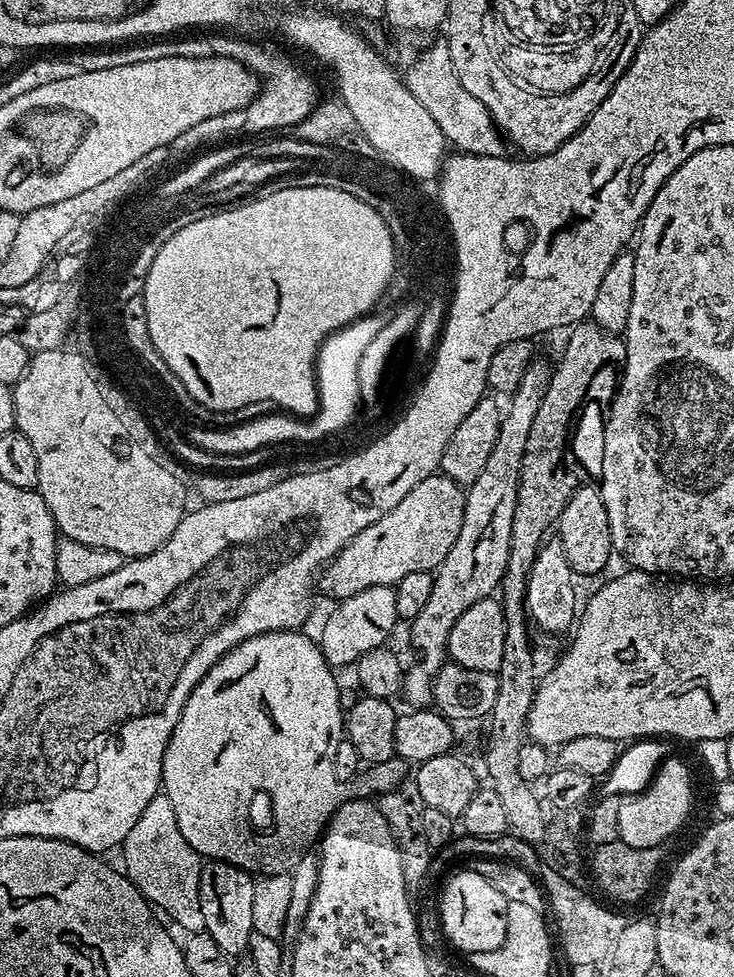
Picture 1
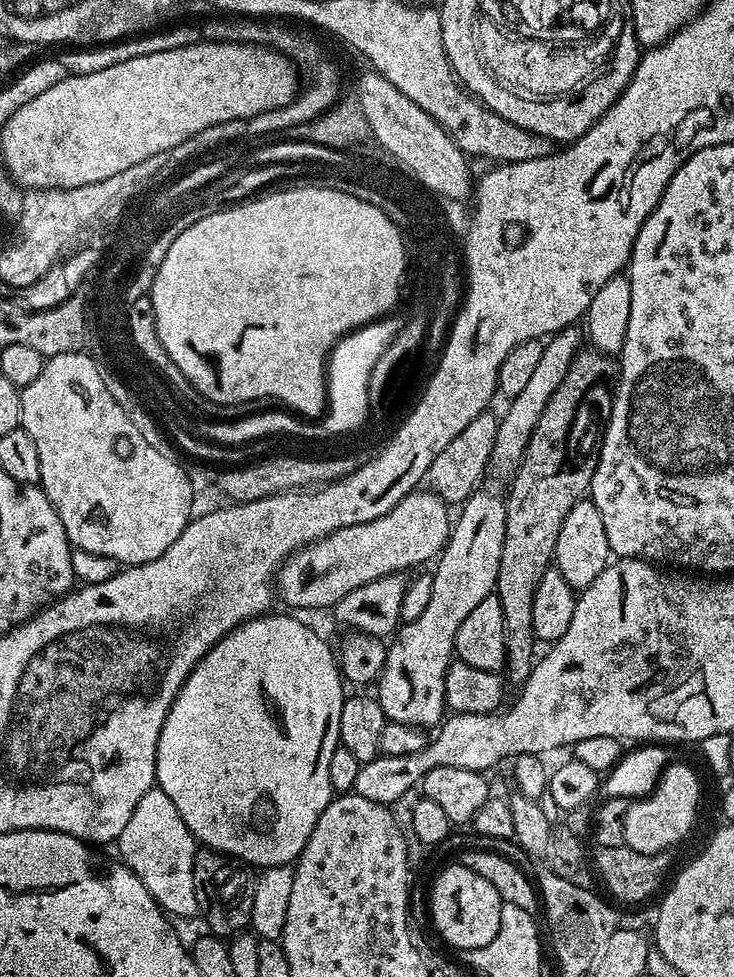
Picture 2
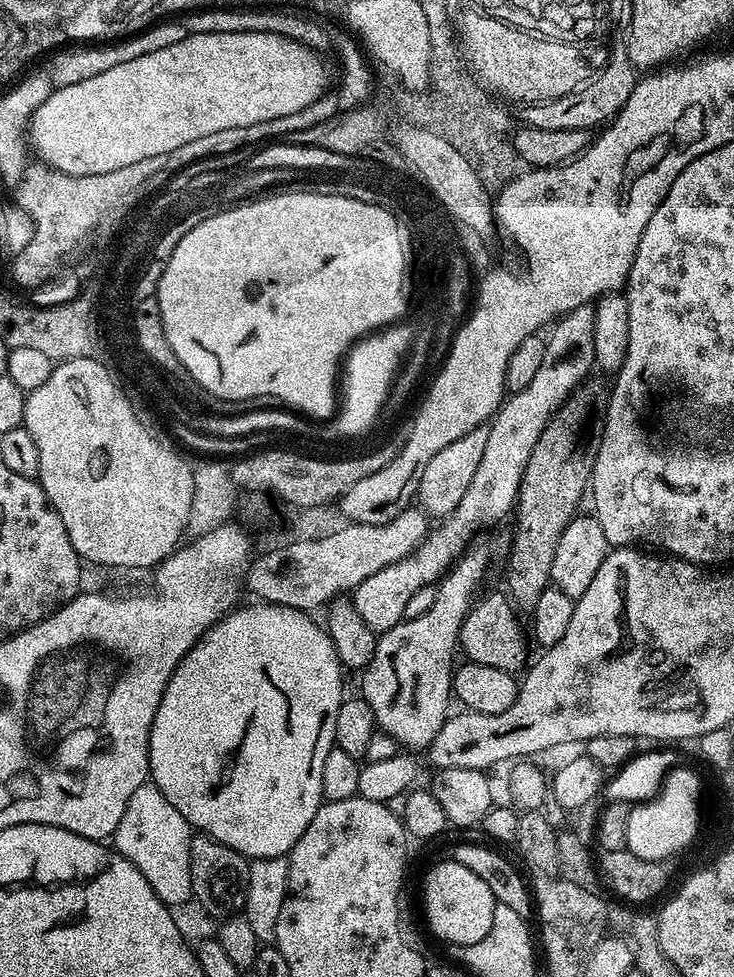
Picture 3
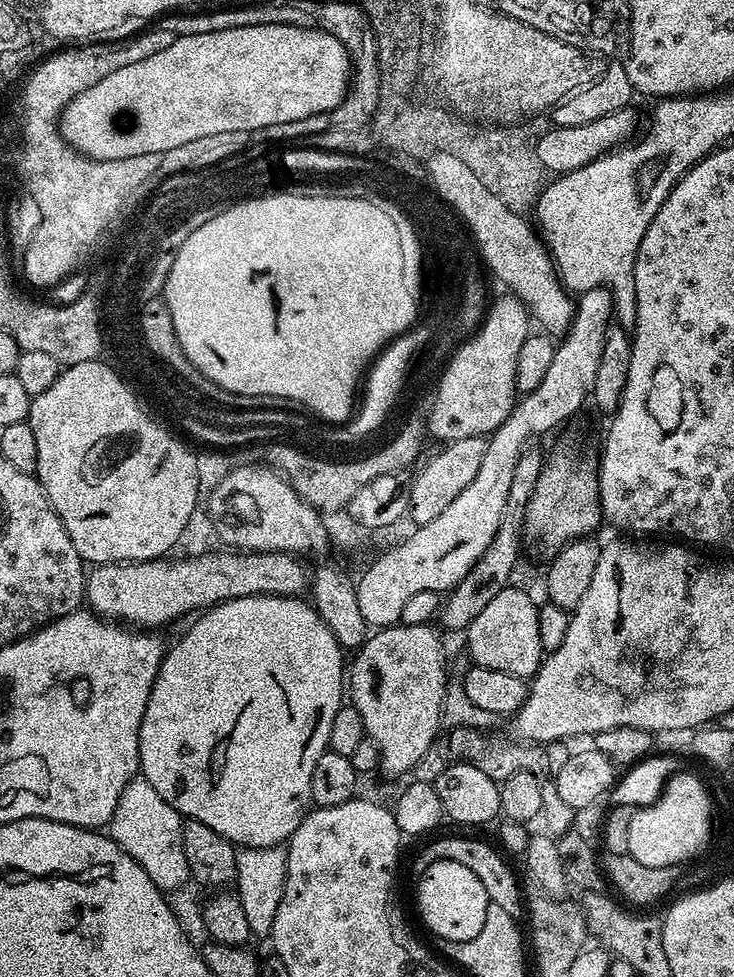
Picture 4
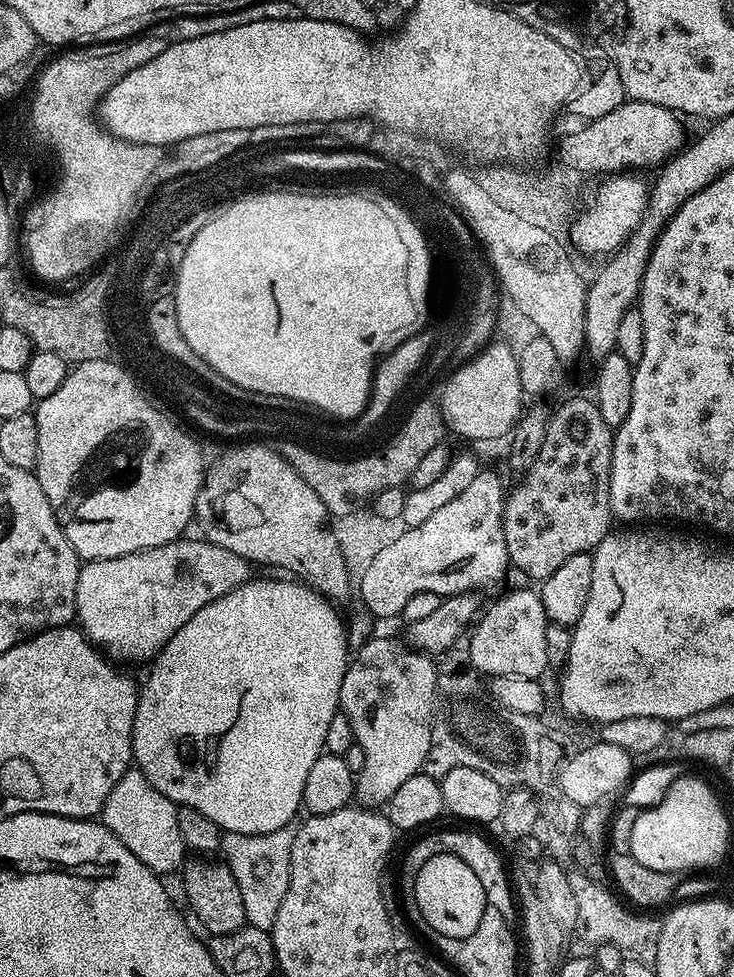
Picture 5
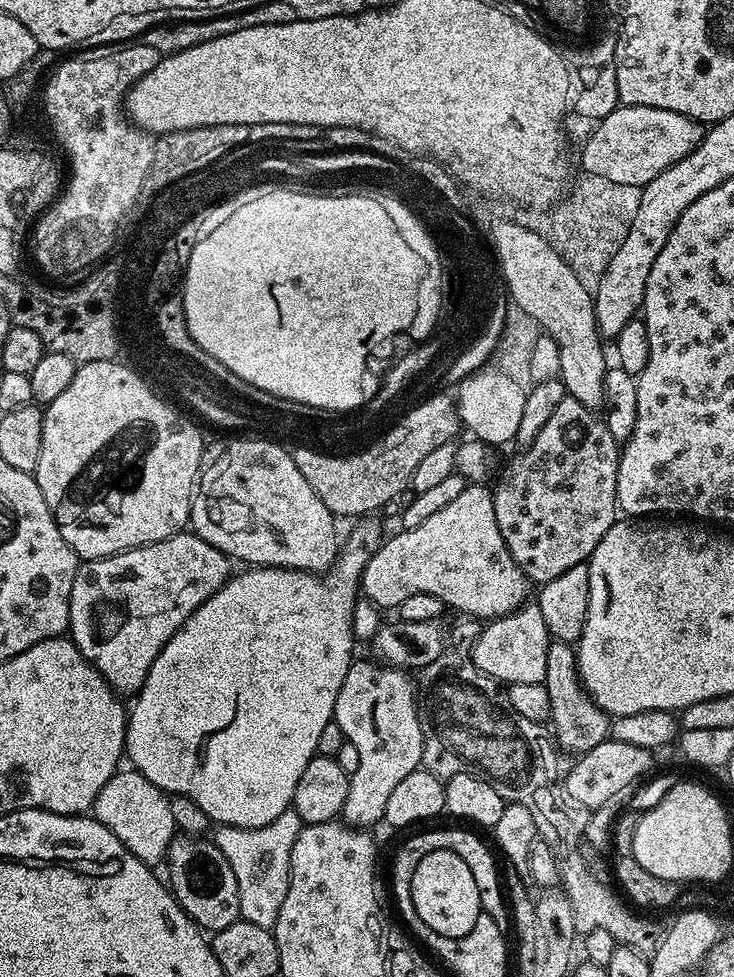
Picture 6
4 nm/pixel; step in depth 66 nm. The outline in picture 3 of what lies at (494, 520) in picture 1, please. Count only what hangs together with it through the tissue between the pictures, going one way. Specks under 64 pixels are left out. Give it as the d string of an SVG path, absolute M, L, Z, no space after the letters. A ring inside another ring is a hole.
M480 542L473 543L465 548L460 559L440 577L436 584L434 606L430 606L430 610L426 610L426 614L421 614L420 617L413 620L403 619L390 630L381 632L376 637L374 658L370 658L368 665L359 673L359 695L368 703L370 710L374 710L377 729L396 740L401 749L427 749L428 744L434 742L434 734L438 734L438 730L442 730L444 721L450 715L448 700L453 699L452 674L454 671L452 651L457 651L462 622L473 606L474 597L481 591L481 589L479 590L480 583L483 582L487 572L488 552L480 545Z

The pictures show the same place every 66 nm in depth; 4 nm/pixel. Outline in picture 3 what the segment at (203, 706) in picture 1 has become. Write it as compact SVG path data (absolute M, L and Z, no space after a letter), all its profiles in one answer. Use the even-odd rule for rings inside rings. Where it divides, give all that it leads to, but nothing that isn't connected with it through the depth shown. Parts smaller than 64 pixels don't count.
M252 602L249 608L243 606L223 616L216 625L182 658L182 662L172 671L170 682L162 694L162 702L158 702L158 714L154 714L154 722L150 726L150 742L148 743L148 774L151 783L156 785L166 799L186 822L191 824L197 833L211 836L218 843L224 843L234 851L252 860L287 857L292 847L304 834L310 820L325 802L322 794L322 765L326 762L326 754L336 743L334 722L338 718L338 706L345 699L344 680L340 677L342 665L332 645L327 631L311 620L307 611L298 608L284 608L280 604Z

